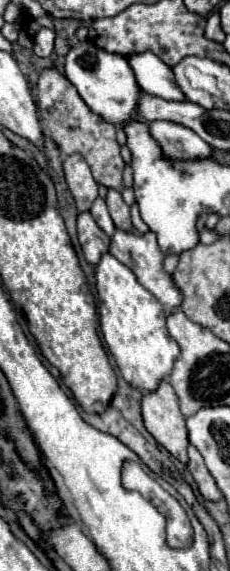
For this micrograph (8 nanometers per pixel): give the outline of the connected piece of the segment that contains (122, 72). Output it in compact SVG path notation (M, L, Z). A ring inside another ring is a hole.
M76 42L66 54L64 72L92 112L100 114L104 120L112 124L126 124L132 118L140 96L140 88L124 56L106 52L92 42Z

